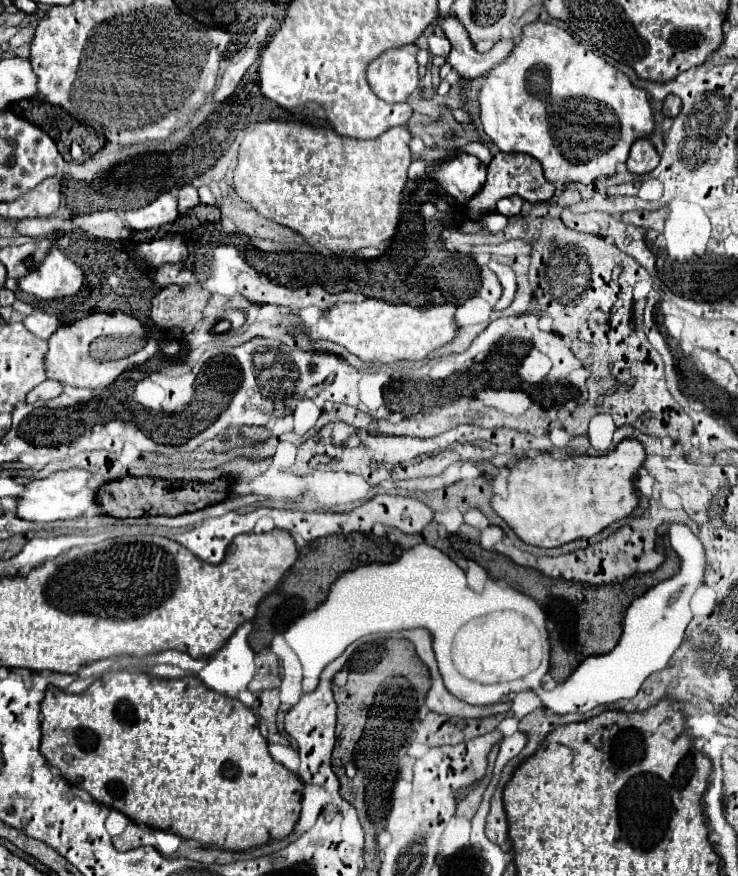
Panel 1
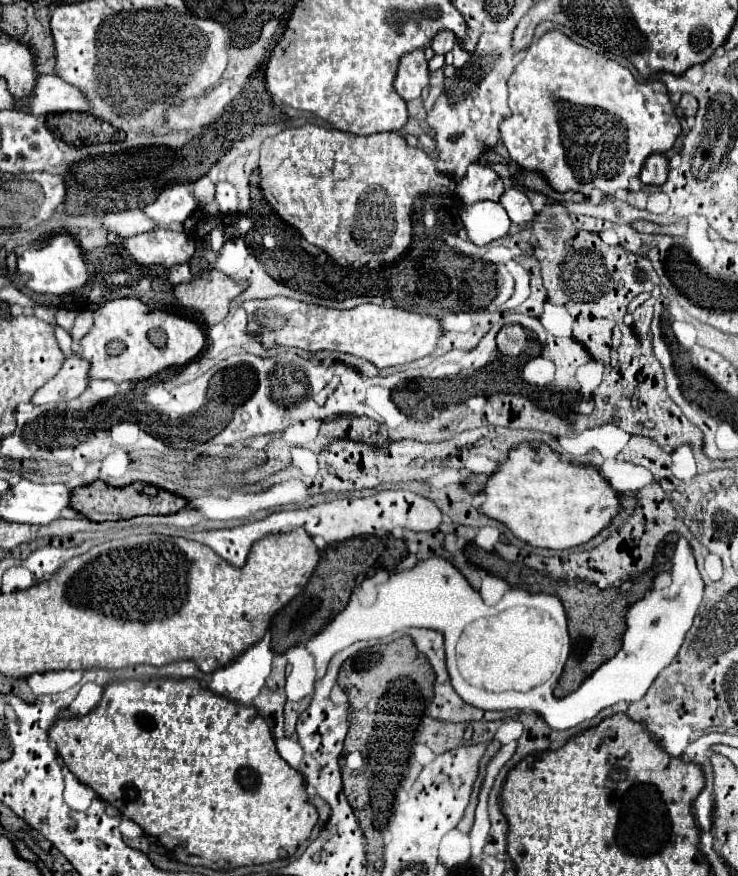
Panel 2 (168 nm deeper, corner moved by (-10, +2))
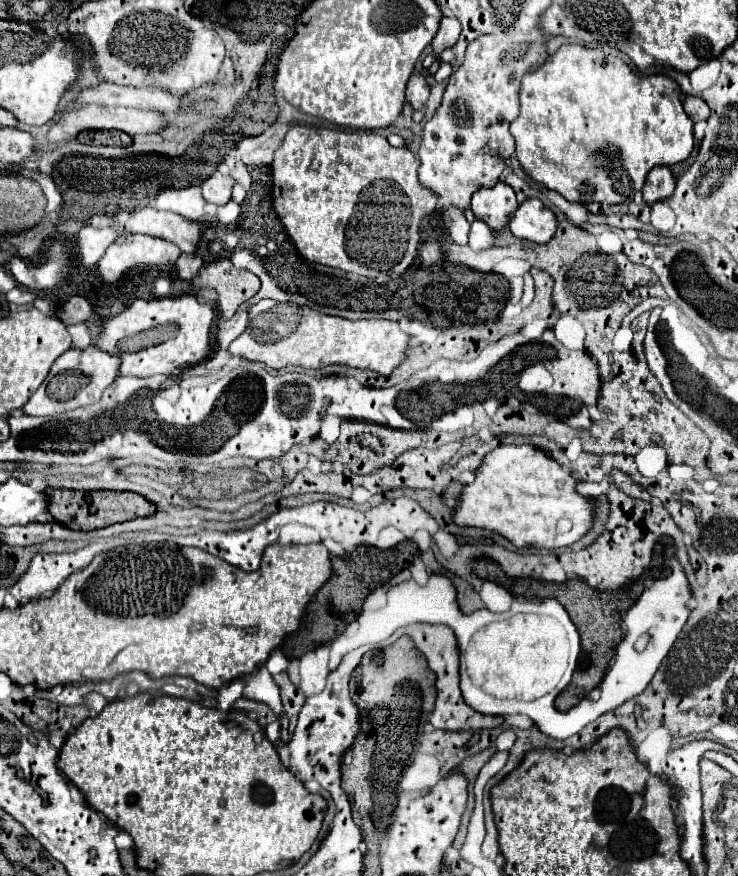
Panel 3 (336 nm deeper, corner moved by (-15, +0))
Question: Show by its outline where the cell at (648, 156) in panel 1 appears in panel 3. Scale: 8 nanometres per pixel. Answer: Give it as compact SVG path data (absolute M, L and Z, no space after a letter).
M655 166L645 180L643 186L643 200L647 204L653 204L657 200L665 200L673 194L675 188L675 178L671 174L669 166Z

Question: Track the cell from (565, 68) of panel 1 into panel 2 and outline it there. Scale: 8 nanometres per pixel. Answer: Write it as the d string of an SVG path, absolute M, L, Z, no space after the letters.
M554 30L554 32L548 32L544 34L540 40L536 40L528 50L526 50L526 58L516 66L514 74L510 76L508 80L508 90L510 90L510 98L508 98L508 106L510 106L510 118L506 118L502 124L500 124L500 136L502 136L502 142L504 146L508 148L510 152L510 158L520 166L520 168L526 168L530 172L538 172L556 192L568 192L568 190L574 190L574 192L582 192L586 196L592 194L592 190L600 190L602 194L614 194L618 190L628 190L628 180L638 176L640 170L642 170L642 164L648 156L652 154L666 154L676 138L680 136L682 132L682 126L680 126L680 120L674 112L674 106L670 102L670 96L668 96L668 90L662 82L654 80L654 82L638 82L628 68L620 66L618 62L602 56L602 54L596 54L580 44L576 44L574 40L570 40L568 36L564 36L562 32Z

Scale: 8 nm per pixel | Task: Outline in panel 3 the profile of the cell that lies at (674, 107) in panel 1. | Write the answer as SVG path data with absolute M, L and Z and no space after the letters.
M687 96L685 102L683 102L683 106L685 106L685 112L689 114L689 118L693 122L709 118L709 106L705 104L705 100L701 100L697 96Z

